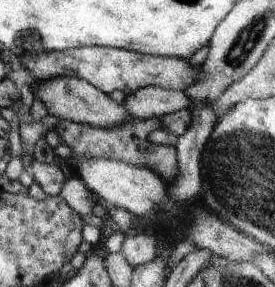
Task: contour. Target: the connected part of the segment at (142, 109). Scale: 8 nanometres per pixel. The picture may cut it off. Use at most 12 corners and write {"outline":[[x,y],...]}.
{"outline":[[147,86],[123,99],[130,118],[151,119],[189,109],[184,90]]}

